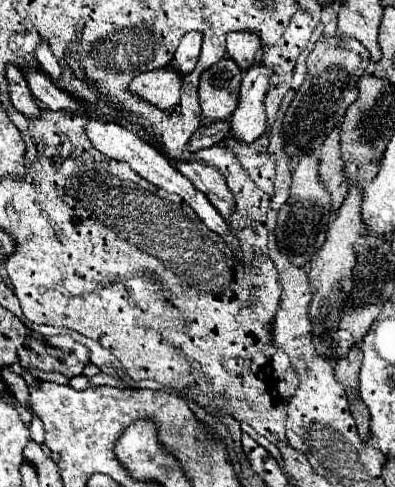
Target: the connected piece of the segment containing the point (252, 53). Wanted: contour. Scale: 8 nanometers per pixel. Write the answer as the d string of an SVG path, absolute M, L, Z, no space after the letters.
M236 31L236 33L230 33L226 39L228 59L232 59L240 69L252 67L258 59L260 49L262 49L260 37L250 31Z

